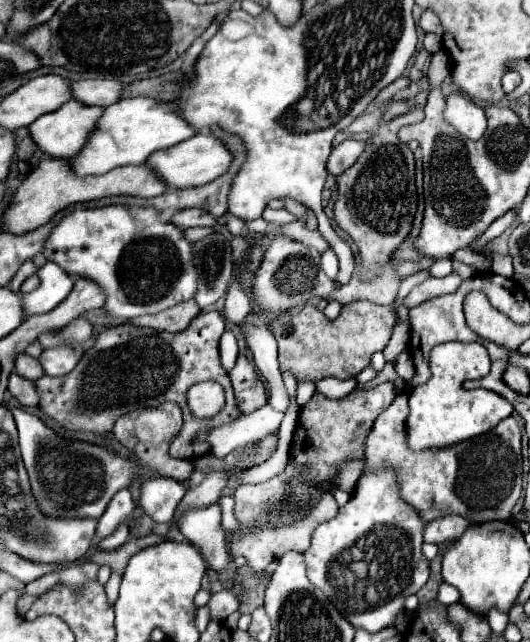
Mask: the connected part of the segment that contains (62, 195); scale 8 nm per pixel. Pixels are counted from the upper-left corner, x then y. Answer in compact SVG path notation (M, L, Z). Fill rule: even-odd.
M47 158L47 160L39 162L39 166L29 174L29 178L25 178L25 182L15 192L11 206L7 208L7 212L3 216L3 230L5 232L29 232L33 228L39 228L41 224L47 224L59 210L63 210L75 202L99 200L99 198L115 196L115 194L117 196L129 194L129 196L151 198L151 196L163 194L165 190L167 190L167 184L147 164L113 168L101 176L77 176L73 172L71 160Z

